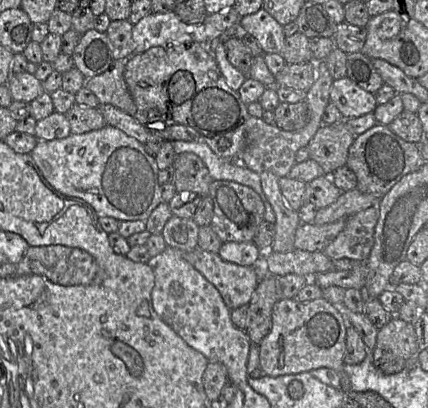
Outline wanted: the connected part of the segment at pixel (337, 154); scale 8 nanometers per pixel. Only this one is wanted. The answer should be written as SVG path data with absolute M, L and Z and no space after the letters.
M345 119L330 125L322 124L307 145L309 156L330 175L346 165L355 137Z

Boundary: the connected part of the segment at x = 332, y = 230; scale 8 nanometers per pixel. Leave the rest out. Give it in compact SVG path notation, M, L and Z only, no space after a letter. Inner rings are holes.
M338 219L324 225L301 223L295 233L294 249L323 252L343 230L344 226L345 219Z

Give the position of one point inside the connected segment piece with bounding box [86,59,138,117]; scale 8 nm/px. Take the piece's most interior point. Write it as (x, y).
(110, 87)

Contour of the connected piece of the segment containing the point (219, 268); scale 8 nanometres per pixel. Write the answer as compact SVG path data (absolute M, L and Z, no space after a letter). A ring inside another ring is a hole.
M199 247L183 252L183 257L216 287L230 310L249 304L260 280L256 266L227 262L219 253L208 252Z

